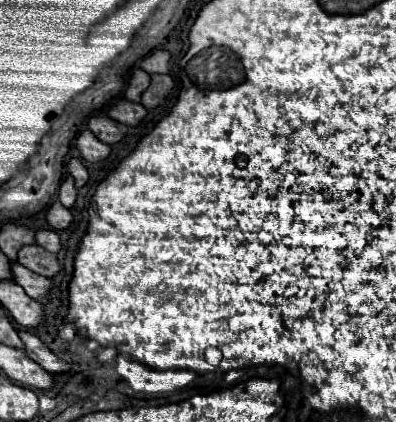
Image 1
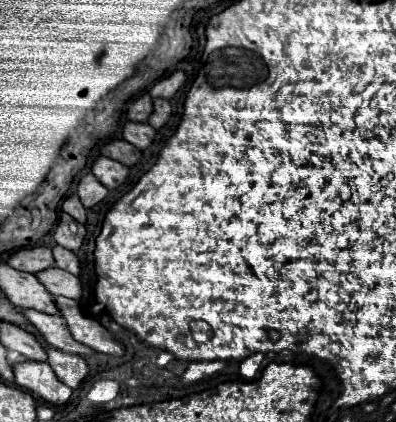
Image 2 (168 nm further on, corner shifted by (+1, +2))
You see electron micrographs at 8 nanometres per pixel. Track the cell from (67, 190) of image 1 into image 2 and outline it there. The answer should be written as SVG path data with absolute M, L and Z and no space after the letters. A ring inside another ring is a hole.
M77 194L67 196L67 198L63 200L61 208L63 208L63 212L71 214L71 216L73 216L73 218L77 218L79 222L85 222L85 208L83 208L83 204L81 204L81 200L79 200L79 196L77 196Z

